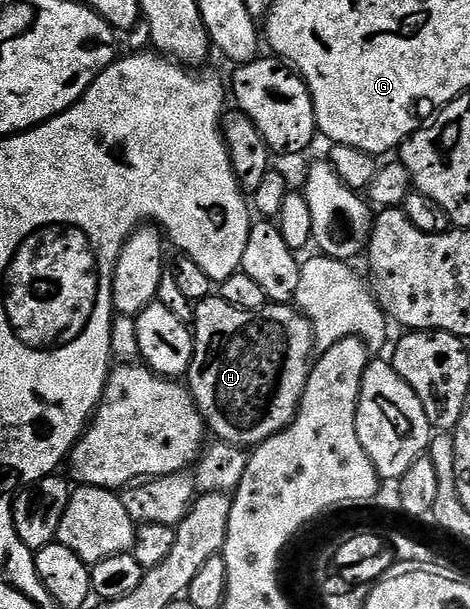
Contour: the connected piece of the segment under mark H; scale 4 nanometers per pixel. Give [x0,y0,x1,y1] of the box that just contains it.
[187,294,315,450]

